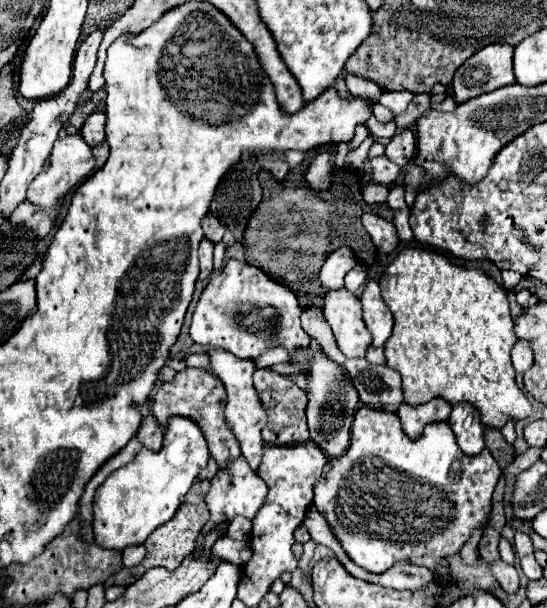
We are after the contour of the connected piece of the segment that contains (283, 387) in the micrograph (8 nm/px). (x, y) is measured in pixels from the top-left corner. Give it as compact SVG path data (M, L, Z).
M256 370L254 372L254 388L258 392L260 404L266 410L266 426L262 428L262 438L266 444L296 444L306 442L310 438L308 426L306 426L306 392L300 390L294 382L290 382L286 376L280 376L274 370Z

